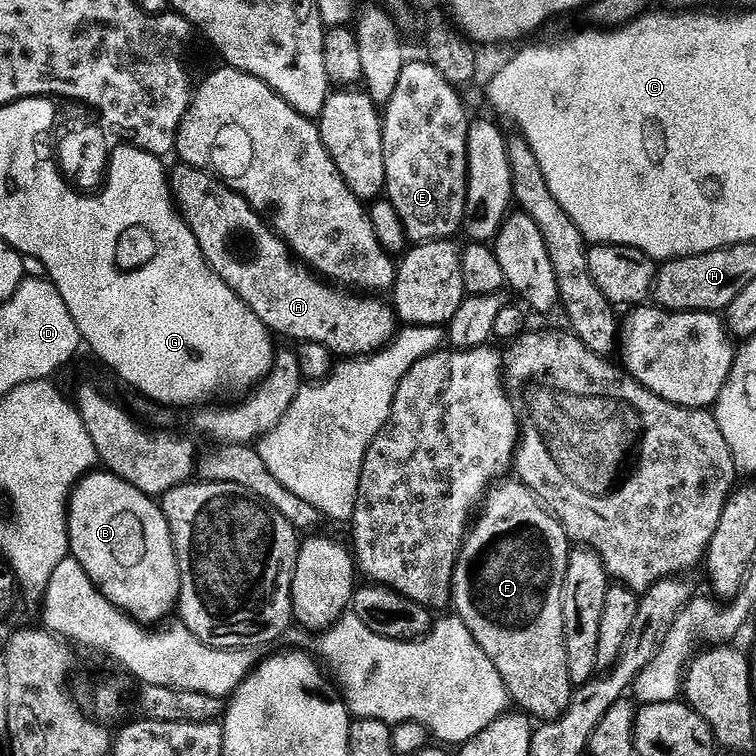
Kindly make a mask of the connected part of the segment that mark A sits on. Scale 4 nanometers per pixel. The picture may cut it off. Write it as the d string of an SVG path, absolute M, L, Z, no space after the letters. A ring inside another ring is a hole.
M180 162L170 172L170 187L173 201L188 229L198 234L198 246L206 262L246 302L254 314L267 326L268 331L277 337L289 336L293 342L308 341L318 343L340 358L363 358L379 352L398 331L398 317L391 303L383 304L383 299L372 294L353 294L340 286L321 282L305 265L297 262L288 251L283 240L271 229L267 220L255 212L237 192L224 187L219 180L200 172L197 168Z

